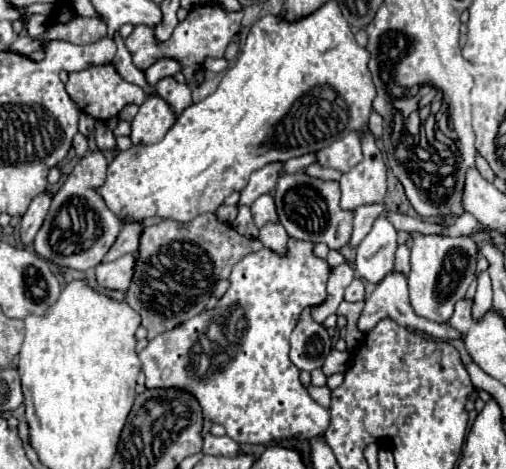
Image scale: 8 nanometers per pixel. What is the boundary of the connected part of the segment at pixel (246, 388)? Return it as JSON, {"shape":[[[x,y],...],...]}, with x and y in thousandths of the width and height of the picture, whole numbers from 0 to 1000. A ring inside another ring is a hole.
{"shape":[[[571,505],[563,539],[543,539],[543,535],[520,527],[508,539],[492,539],[476,557],[468,557],[464,569],[460,569],[460,578],[457,578],[457,586],[453,586],[457,608],[453,608],[449,625],[433,638],[429,655],[417,663],[417,680],[374,680],[358,697],[346,697],[342,706],[318,710],[306,723],[298,723],[294,736],[275,753],[279,774],[283,774],[283,795],[291,804],[287,821],[294,829],[302,829],[302,825],[358,825],[358,829],[381,838],[389,846],[389,855],[397,859],[401,876],[405,876],[405,893],[417,893],[421,902],[437,902],[449,915],[449,932],[457,932],[468,945],[536,945],[536,940],[567,936],[567,932],[579,932],[579,928],[595,928],[599,936],[619,936],[619,932],[638,928],[642,915],[646,915],[646,906],[650,906],[650,872],[626,864],[611,846],[607,829],[591,812],[591,787],[579,783],[579,774],[571,770],[571,714],[583,701],[583,693],[591,689],[591,676],[595,676],[599,659],[626,655],[626,650],[634,650],[646,638],[646,595],[650,595],[654,569],[646,561],[646,552],[626,548],[619,539],[619,531],[623,531],[623,518],[615,518],[615,514],[591,514],[591,510]]]}

